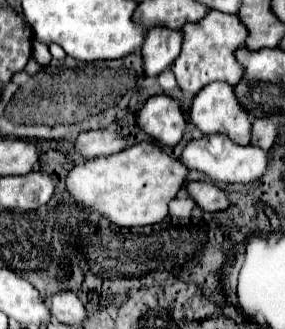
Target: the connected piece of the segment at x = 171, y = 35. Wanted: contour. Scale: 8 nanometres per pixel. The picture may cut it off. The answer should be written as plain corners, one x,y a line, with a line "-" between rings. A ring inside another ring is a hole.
151,27
147,31
147,39
141,47
145,75
159,75
165,71
181,49
181,29
167,29
167,27

